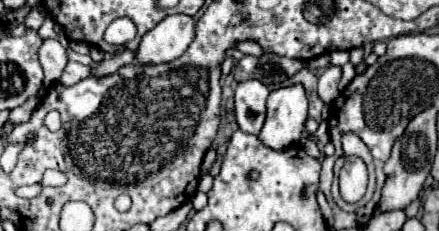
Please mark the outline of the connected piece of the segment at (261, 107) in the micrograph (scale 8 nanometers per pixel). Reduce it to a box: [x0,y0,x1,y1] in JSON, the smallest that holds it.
[234,80,270,134]

